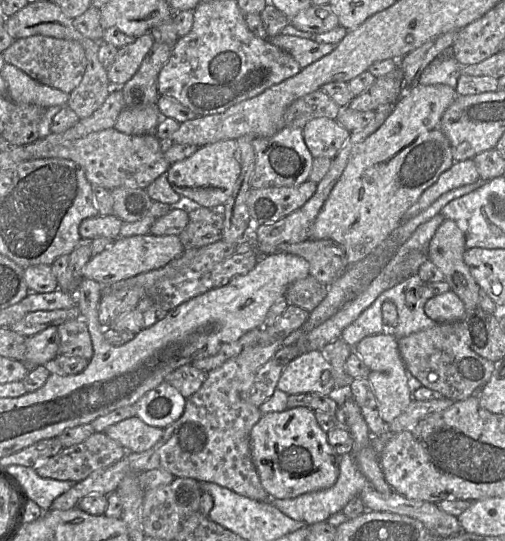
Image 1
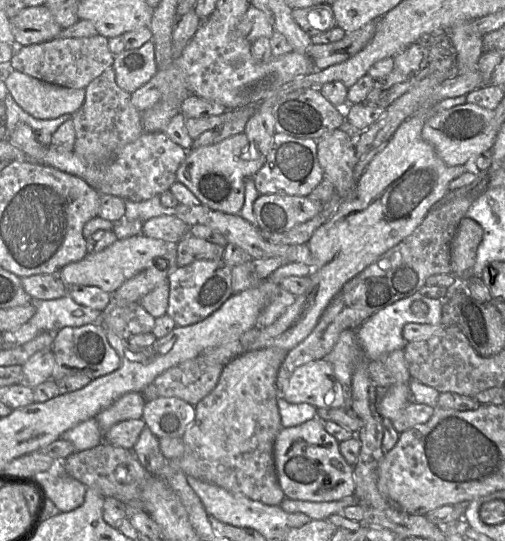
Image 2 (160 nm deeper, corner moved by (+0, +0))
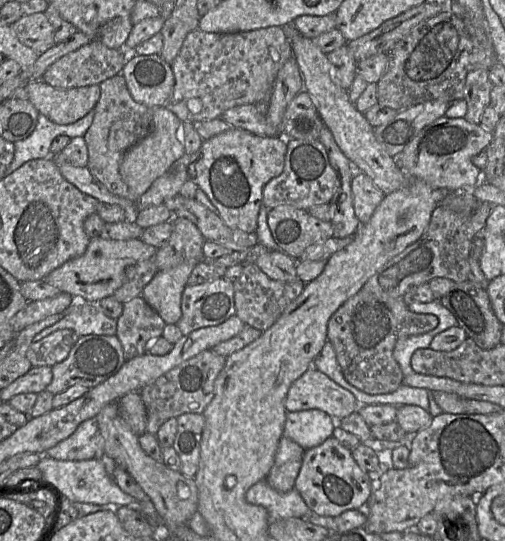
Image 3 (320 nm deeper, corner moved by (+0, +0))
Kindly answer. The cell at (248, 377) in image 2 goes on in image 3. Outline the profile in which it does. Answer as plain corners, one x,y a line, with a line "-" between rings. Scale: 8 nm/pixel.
282,436
275,454
274,464
266,476
269,485
280,492
291,490
299,474
304,451
296,442

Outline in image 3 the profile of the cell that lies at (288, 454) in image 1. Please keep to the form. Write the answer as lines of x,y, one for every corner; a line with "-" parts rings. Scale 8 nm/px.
331,436
322,444
304,451
294,488
314,513
337,517
347,510
364,508
374,489
374,475
363,471
351,451

